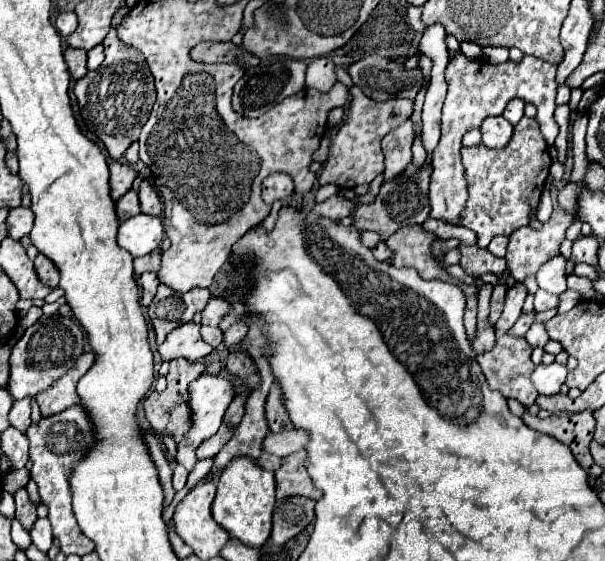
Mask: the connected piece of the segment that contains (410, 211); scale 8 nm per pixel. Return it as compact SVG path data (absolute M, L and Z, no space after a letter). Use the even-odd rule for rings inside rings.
M413 164L407 166L407 170L385 182L381 186L379 196L375 198L373 204L357 204L353 210L353 226L357 230L373 230L381 236L381 240L387 240L393 232L397 232L403 226L413 226L413 224L423 224L429 216L429 198L427 198L427 190L429 190L429 174L431 174L431 166L425 164L421 170L415 168Z

